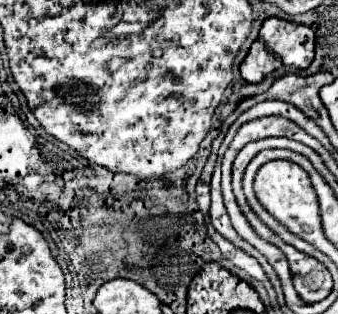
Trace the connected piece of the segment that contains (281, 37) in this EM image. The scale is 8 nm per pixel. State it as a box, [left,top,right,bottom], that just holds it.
[241,17,315,83]

